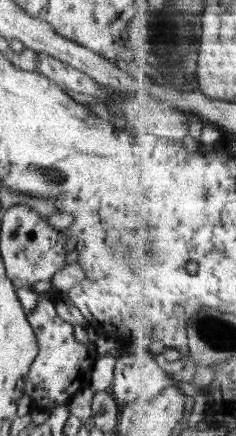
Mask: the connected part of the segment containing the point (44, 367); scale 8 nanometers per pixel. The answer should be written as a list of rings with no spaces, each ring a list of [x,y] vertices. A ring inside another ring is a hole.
[[[40,300],[40,306],[36,305],[28,312],[27,319],[38,339],[40,352],[25,376],[25,394],[31,398],[32,410],[52,411],[53,408],[67,405],[70,398],[80,390],[77,384],[93,368],[96,355],[93,346],[76,341],[72,324],[56,313],[54,302]]]

